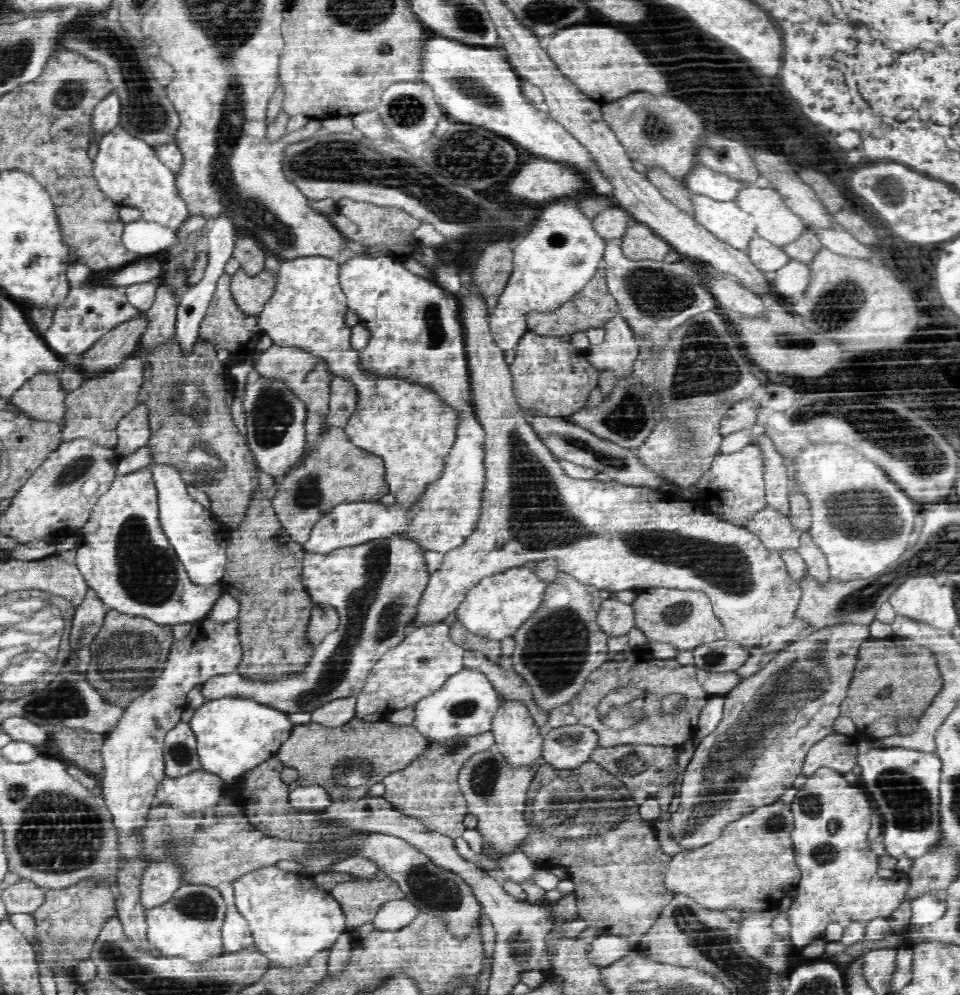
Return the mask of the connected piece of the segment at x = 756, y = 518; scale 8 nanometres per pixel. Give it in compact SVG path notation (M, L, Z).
M767 505L744 521L742 527L758 535L768 549L776 550L780 554L786 549L797 551L799 538L803 533L795 530L788 515L782 516Z

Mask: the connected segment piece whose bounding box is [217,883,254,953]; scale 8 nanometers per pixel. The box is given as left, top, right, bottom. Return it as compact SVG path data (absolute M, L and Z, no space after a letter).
M222 883L217 887L227 903L227 914L222 926L225 953L239 952L253 948L254 938L250 933L249 922L241 916L235 906L235 893L232 883Z

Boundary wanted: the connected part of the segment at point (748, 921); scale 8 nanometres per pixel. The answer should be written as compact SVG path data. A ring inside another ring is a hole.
M768 910L765 913L741 914L740 922L738 922L738 943L740 943L740 947L748 956L755 958L767 970L771 970L778 977L786 977L788 969L792 967L790 960L794 952L790 947L786 946L787 940L785 938L774 934L771 927L774 917L776 917L776 914L774 912L768 914Z

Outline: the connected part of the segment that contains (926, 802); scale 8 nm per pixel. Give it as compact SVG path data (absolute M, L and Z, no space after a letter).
M866 739L857 741L857 749L857 764L862 767L859 784L866 787L866 791L870 793L870 798L874 799L874 808L876 812L878 814L882 814L882 818L884 818L883 842L887 852L886 854L889 854L898 860L898 858L903 857L904 855L908 855L908 857L918 857L929 853L930 850L933 850L934 846L938 845L938 842L941 842L942 837L941 810L940 807L938 807L940 805L941 758L938 758L936 752L930 753L926 751L907 749L904 747L872 746Z

